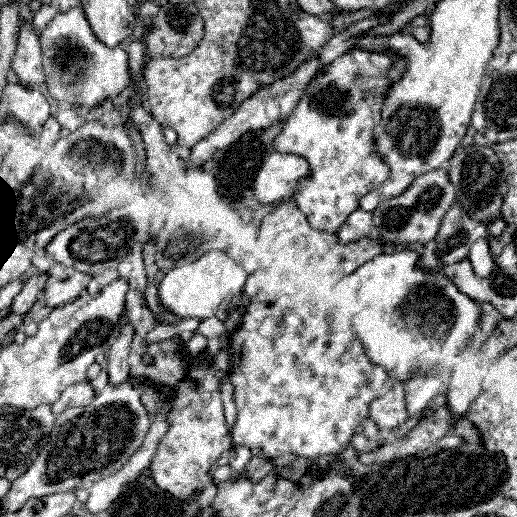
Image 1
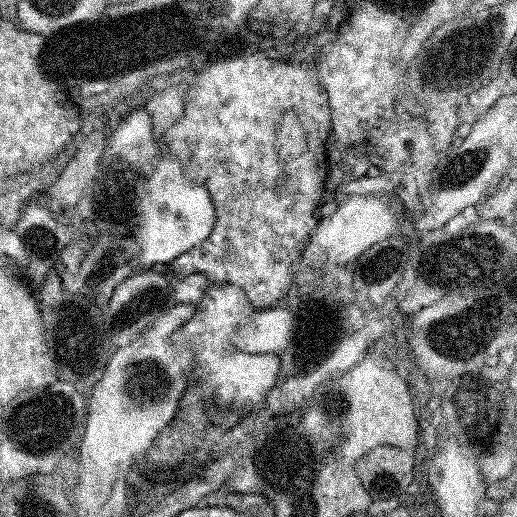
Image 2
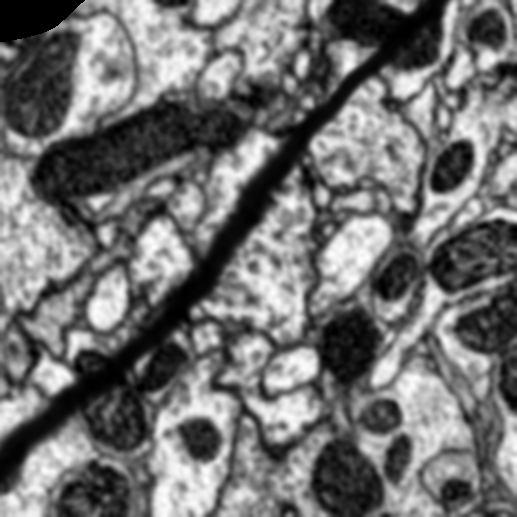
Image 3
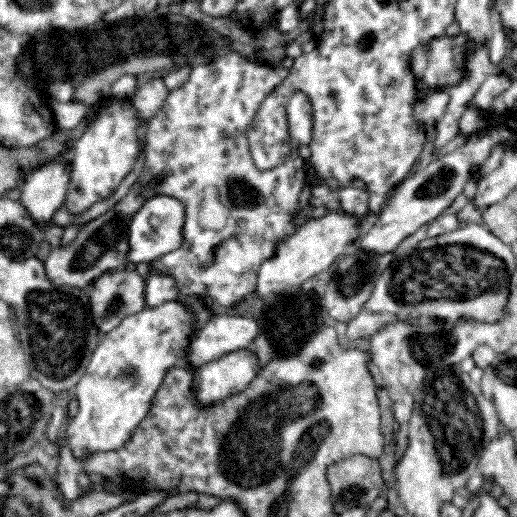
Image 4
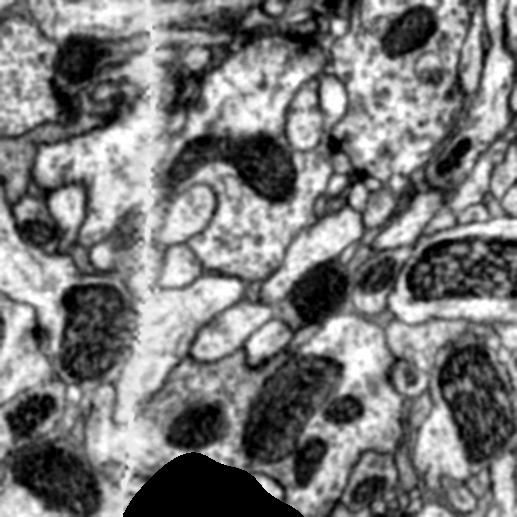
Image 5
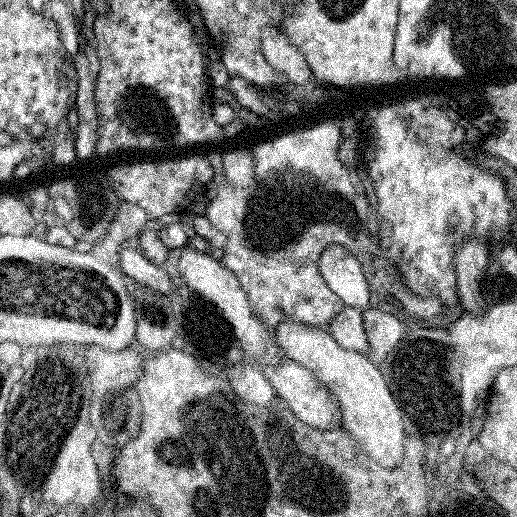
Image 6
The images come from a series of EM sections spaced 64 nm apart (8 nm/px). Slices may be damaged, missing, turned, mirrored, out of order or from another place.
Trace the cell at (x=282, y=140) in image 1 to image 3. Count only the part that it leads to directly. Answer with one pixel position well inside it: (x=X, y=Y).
(x=285, y=418)

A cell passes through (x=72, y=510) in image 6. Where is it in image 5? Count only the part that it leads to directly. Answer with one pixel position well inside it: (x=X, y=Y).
(x=462, y=500)

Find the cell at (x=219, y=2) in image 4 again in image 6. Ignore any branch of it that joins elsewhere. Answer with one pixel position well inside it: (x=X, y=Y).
(x=282, y=53)

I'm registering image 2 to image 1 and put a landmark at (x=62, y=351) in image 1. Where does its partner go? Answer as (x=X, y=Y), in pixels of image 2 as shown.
(x=495, y=148)

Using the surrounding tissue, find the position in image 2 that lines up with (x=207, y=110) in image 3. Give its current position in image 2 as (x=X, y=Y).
(x=215, y=23)

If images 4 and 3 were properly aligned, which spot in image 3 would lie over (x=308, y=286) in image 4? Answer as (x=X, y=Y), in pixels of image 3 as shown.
(x=353, y=301)

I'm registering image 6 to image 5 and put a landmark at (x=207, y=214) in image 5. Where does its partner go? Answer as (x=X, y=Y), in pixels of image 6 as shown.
(x=327, y=274)

